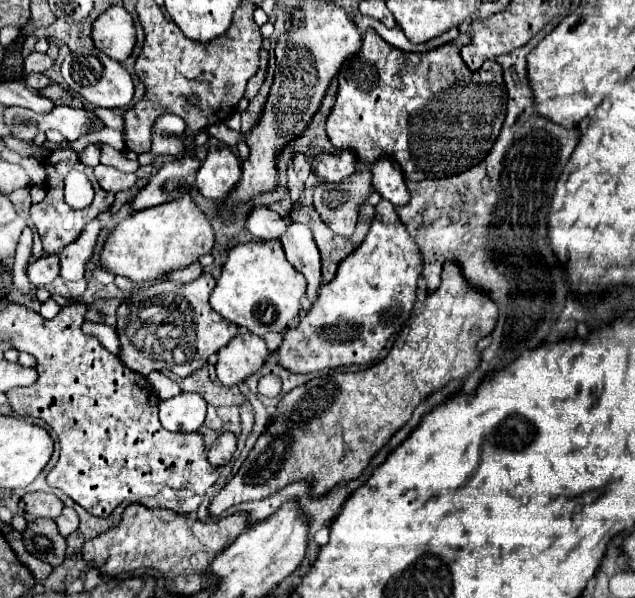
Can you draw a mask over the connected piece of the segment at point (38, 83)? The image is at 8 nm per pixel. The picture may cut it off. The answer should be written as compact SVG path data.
M26 74L24 82L26 82L26 86L28 86L28 88L40 90L40 88L44 88L44 86L48 86L48 84L50 84L50 78L48 78L46 74Z

